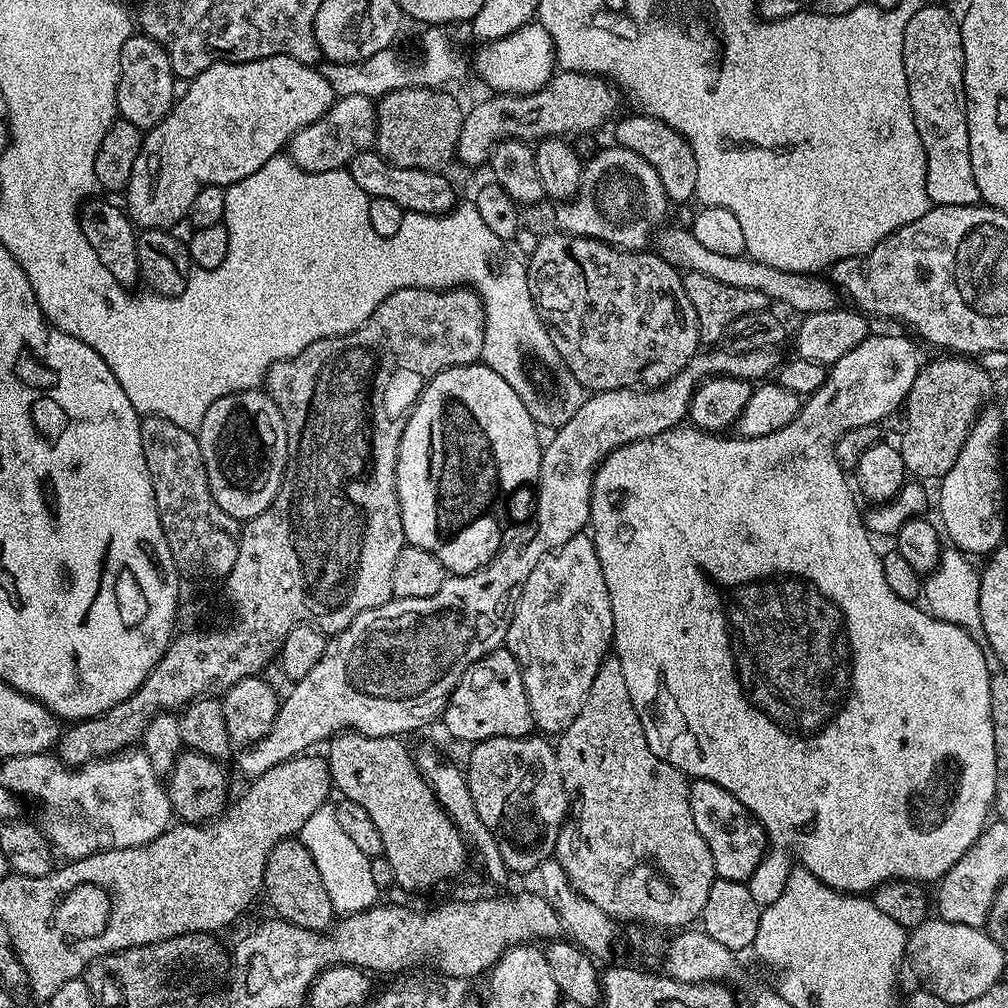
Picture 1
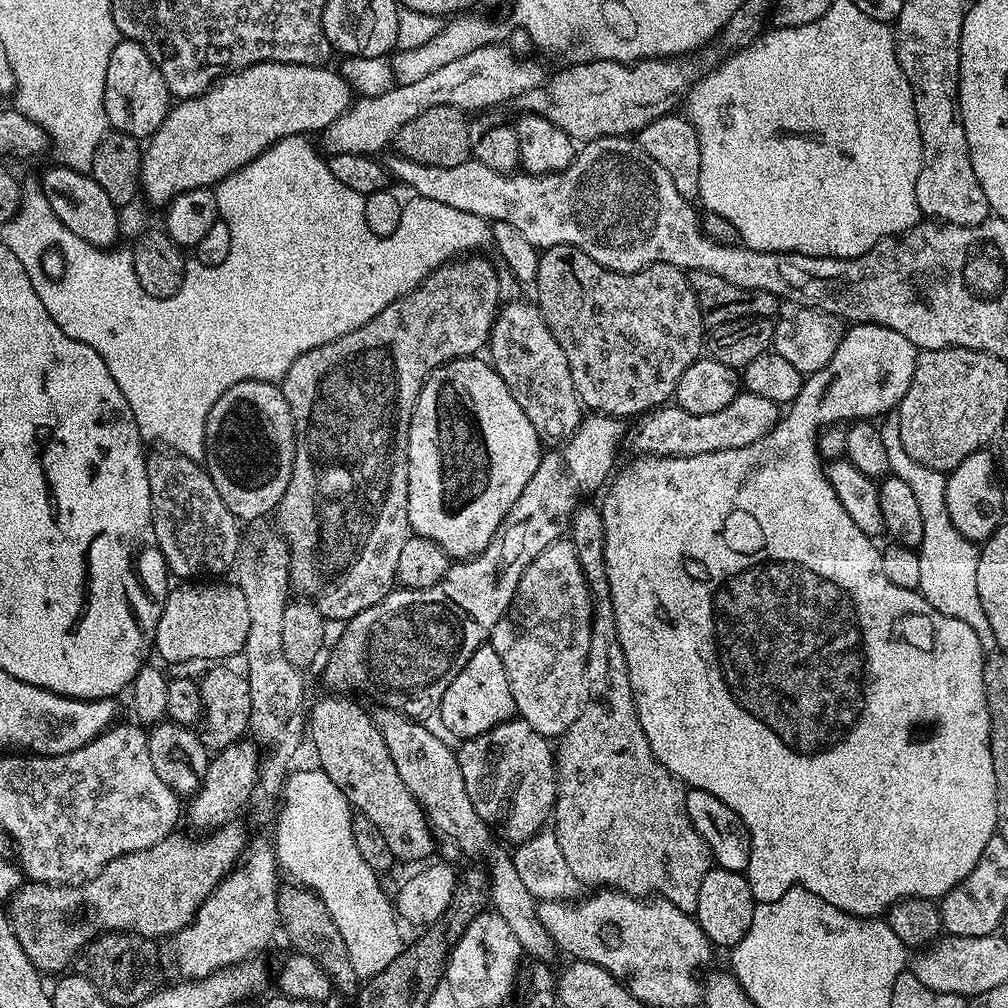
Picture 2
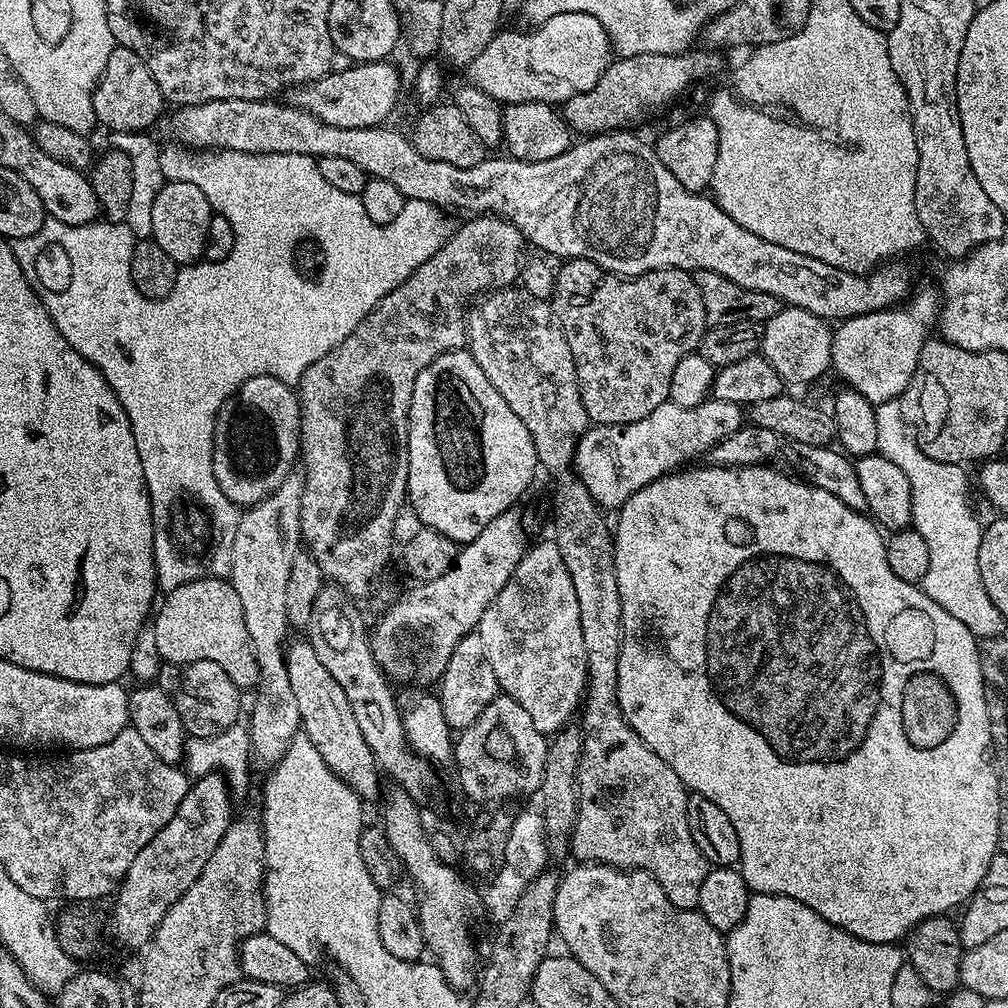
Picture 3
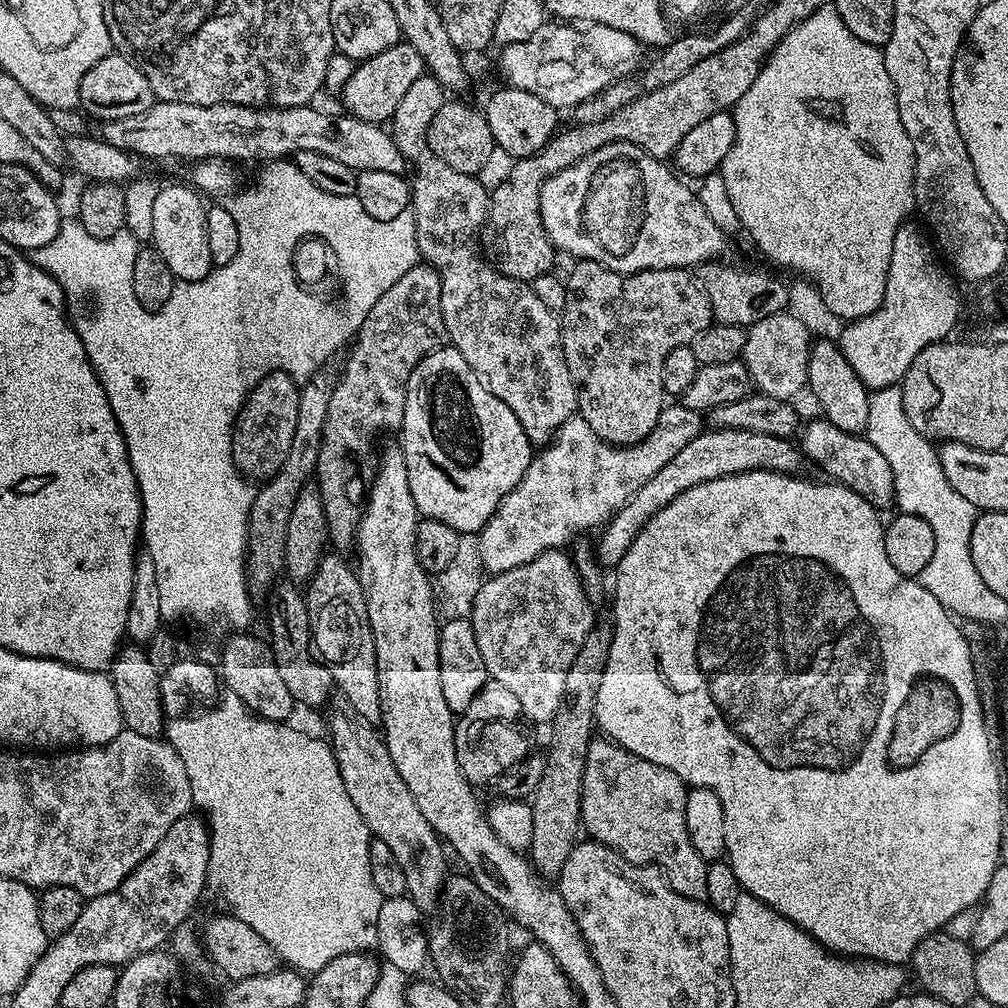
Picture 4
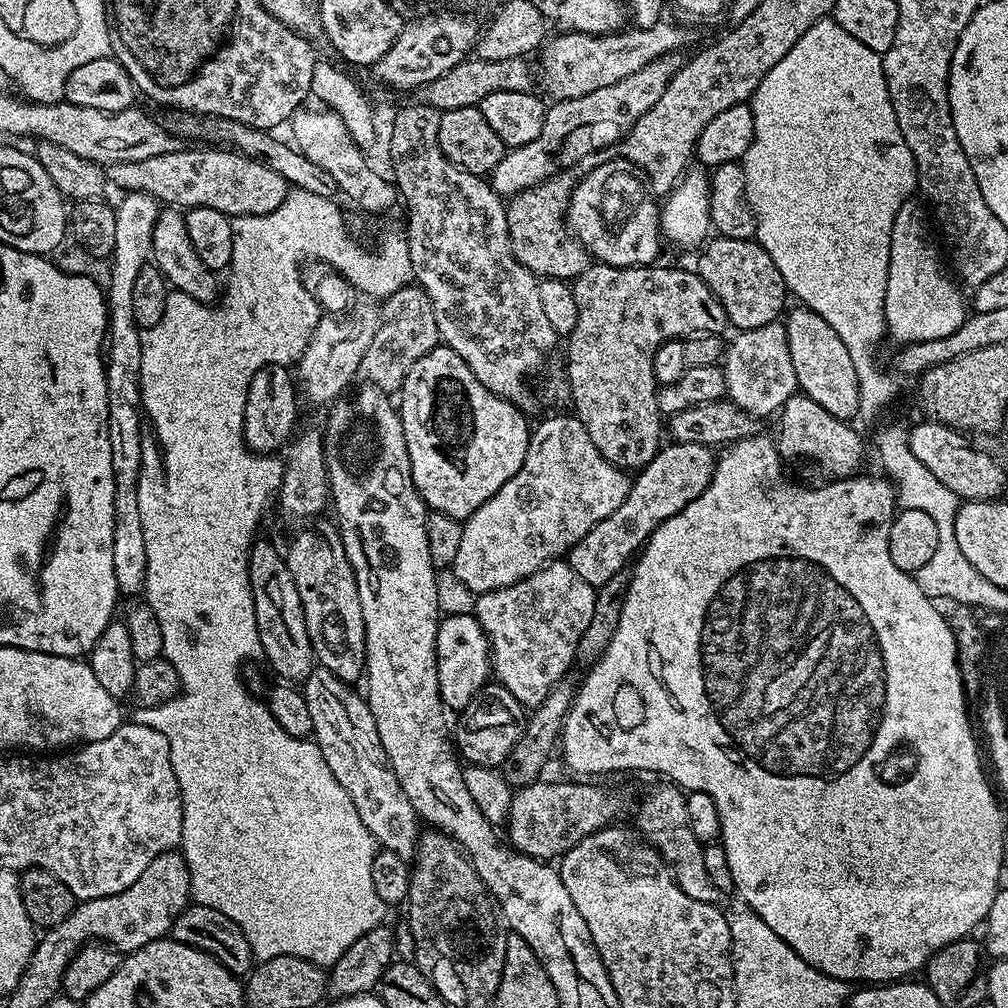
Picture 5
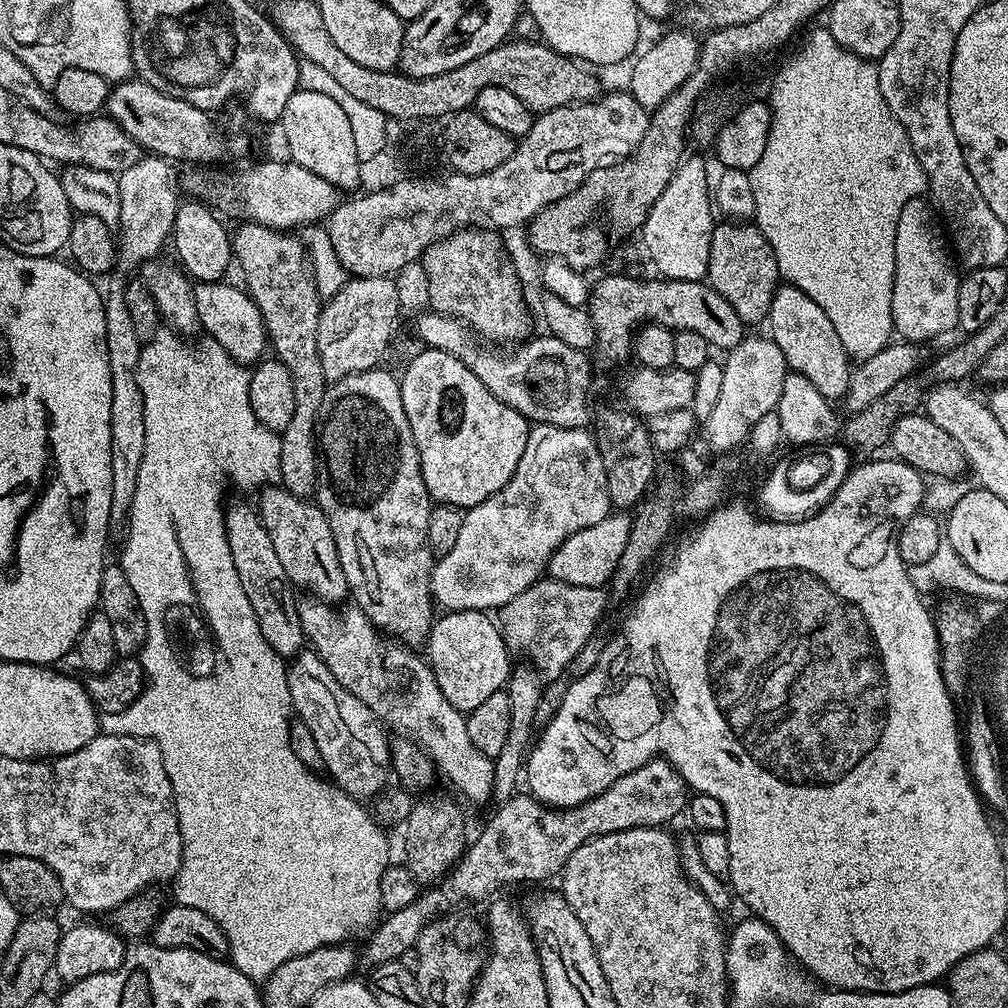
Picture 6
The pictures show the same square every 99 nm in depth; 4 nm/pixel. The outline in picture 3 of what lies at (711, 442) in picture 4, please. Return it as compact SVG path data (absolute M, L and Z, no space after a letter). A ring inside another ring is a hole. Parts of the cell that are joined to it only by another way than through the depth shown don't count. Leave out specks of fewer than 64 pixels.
M748 422L743 428L730 434L730 438L714 445L707 452L706 460L709 465L717 468L749 468L751 464L767 462L789 473L799 474L813 488L821 488L826 490L826 494L834 494L834 498L850 506L850 510L864 512L866 509L866 494L862 494L862 486L858 486L855 463L843 451L826 444L806 446L806 442L794 442L790 438L774 434L774 430L759 428Z

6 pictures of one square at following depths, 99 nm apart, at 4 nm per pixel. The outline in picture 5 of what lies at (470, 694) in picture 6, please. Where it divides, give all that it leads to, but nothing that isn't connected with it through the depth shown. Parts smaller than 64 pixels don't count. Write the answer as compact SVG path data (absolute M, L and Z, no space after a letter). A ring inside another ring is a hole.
M456 612L453 616L445 615L441 619L436 639L436 665L445 709L463 710L483 693L492 672L492 650L475 615Z

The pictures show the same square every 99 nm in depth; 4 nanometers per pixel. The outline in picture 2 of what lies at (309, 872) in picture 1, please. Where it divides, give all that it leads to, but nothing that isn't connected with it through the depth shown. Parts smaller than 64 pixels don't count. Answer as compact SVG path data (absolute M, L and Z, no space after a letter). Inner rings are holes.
M303 886L281 887L278 894L278 914L283 931L288 931L288 940L295 951L306 954L318 962L318 966L330 978L333 989L344 996L355 997L361 987L361 977L357 976L350 962L350 954L346 950L346 942L342 934L338 934L338 926L334 926L334 918L330 918L330 910Z

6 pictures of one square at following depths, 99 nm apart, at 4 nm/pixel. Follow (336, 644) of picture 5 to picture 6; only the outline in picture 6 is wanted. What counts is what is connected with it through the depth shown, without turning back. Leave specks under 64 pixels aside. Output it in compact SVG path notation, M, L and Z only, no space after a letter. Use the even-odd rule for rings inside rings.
M265 486L259 489L260 520L274 542L278 562L286 570L288 579L297 589L305 588L309 597L333 606L349 599L346 574L342 574L342 562L338 562L338 546L334 546L334 534L323 510L311 499L287 492L283 486Z

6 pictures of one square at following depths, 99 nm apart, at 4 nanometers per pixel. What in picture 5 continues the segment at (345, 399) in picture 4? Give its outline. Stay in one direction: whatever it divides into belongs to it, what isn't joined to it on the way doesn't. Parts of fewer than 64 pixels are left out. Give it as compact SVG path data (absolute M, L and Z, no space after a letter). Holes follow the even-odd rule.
M385 299L380 308L380 325L378 334L374 334L374 342L370 342L366 350L366 358L362 358L360 376L371 387L381 388L389 394L399 393L404 386L404 379L408 372L430 350L434 350L441 343L438 334L438 322L434 322L434 314L430 310L424 312L396 312L397 301Z

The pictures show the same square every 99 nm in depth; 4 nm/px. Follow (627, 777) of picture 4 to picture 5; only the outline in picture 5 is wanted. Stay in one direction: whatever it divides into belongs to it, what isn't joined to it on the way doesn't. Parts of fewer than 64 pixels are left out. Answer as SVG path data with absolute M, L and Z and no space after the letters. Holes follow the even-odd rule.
M660 782L657 788L652 788L645 794L644 801L636 812L636 828L641 832L639 835L668 863L682 894L690 894L690 898L698 902L714 905L721 903L722 893L718 886L714 886L714 882L710 882L710 874L706 874L704 845L694 838L694 830L690 830L690 817L686 814L686 795L677 785Z

